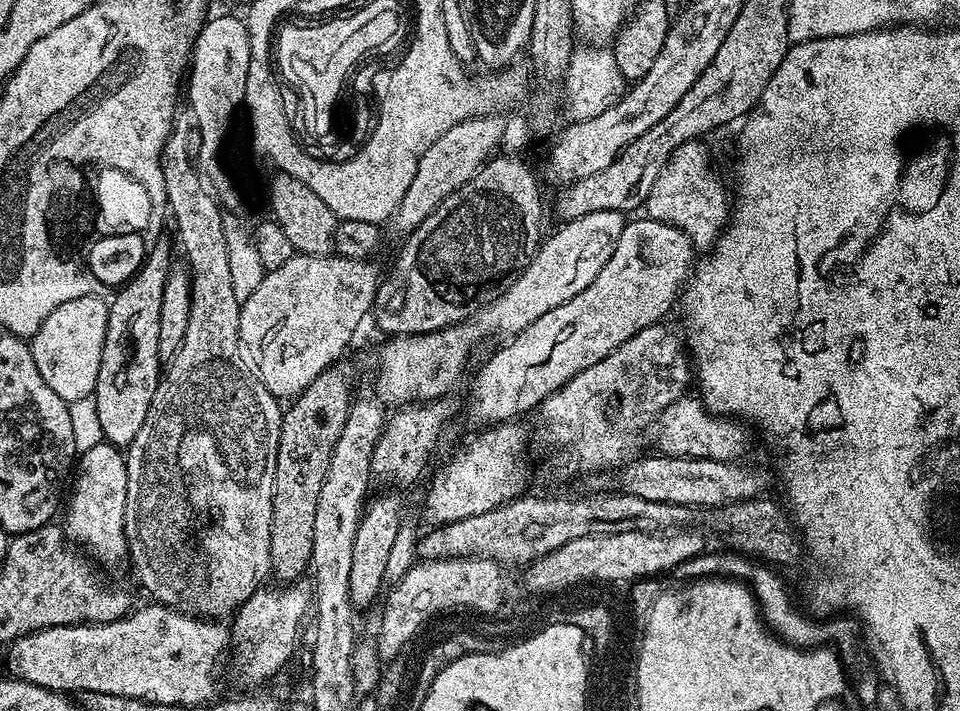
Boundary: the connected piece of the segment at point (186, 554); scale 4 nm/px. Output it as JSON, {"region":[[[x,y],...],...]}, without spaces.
{"region":[[[178,114],[172,120],[172,132],[162,146],[162,174],[166,182],[167,207],[170,209],[170,220],[176,223],[176,236],[184,247],[184,256],[192,278],[192,305],[190,318],[186,326],[186,338],[182,338],[182,346],[176,351],[166,371],[160,377],[160,385],[156,388],[154,398],[150,402],[150,410],[146,410],[146,422],[142,422],[142,430],[134,434],[134,442],[129,444],[124,457],[126,466],[126,504],[125,504],[125,542],[128,544],[127,559],[140,579],[140,584],[149,592],[151,599],[167,608],[189,616],[201,618],[231,617],[237,608],[241,608],[269,579],[272,570],[270,558],[270,514],[274,498],[274,470],[278,458],[278,438],[280,437],[280,418],[282,404],[277,397],[266,390],[260,377],[252,371],[240,347],[240,305],[241,301],[234,294],[234,285],[230,283],[230,254],[226,246],[224,233],[225,213],[218,203],[217,197],[210,191],[205,177],[198,171],[194,159],[186,151],[186,142],[194,129],[191,115]]]}

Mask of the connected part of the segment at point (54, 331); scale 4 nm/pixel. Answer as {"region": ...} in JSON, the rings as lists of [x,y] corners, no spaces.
{"region":[[[87,296],[86,298],[74,298],[71,302],[62,302],[50,318],[42,322],[35,336],[31,337],[30,344],[38,357],[42,378],[47,386],[71,402],[78,398],[92,396],[98,382],[98,366],[102,366],[102,346],[106,342],[106,322],[108,321],[109,301],[102,296]]]}

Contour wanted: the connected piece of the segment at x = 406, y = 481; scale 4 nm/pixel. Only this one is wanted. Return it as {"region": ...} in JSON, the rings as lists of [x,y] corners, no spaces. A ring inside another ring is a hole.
{"region":[[[451,399],[425,400],[397,407],[396,412],[384,421],[378,442],[372,455],[371,479],[380,484],[393,484],[396,488],[408,488],[424,472],[428,458],[436,446],[436,439],[444,423],[452,416]]]}

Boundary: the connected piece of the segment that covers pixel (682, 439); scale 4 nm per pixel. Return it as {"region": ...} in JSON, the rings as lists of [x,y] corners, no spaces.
{"region":[[[681,398],[674,401],[658,421],[660,433],[656,436],[656,444],[665,456],[693,456],[703,460],[726,460],[736,462],[748,448],[748,432],[739,419],[718,416],[709,412],[699,399]]]}

